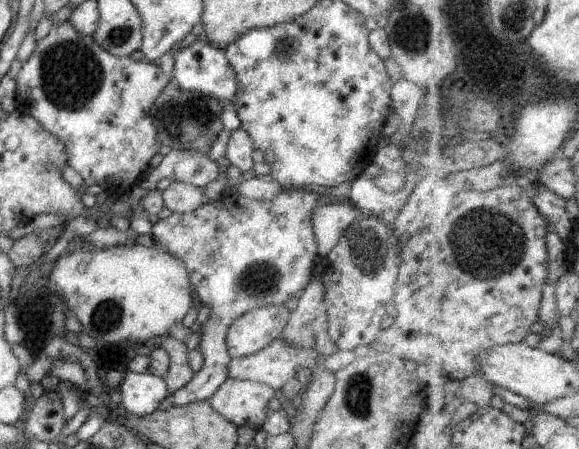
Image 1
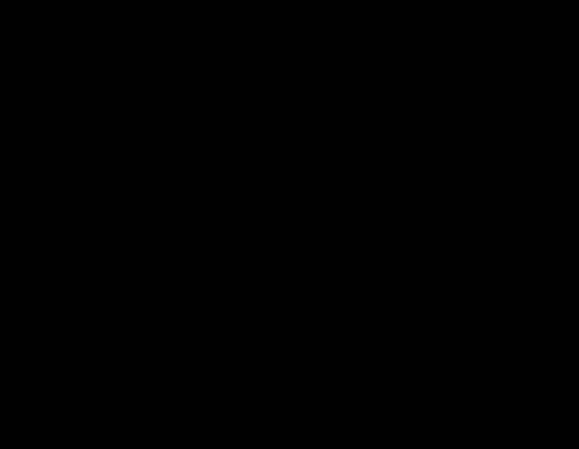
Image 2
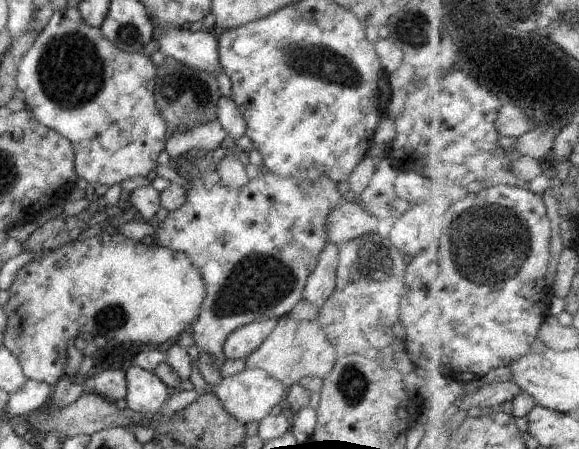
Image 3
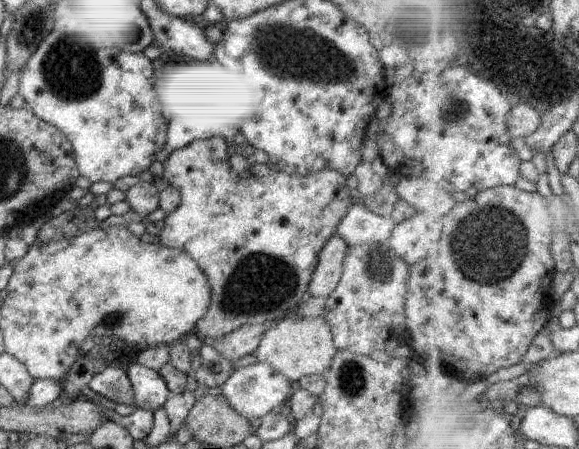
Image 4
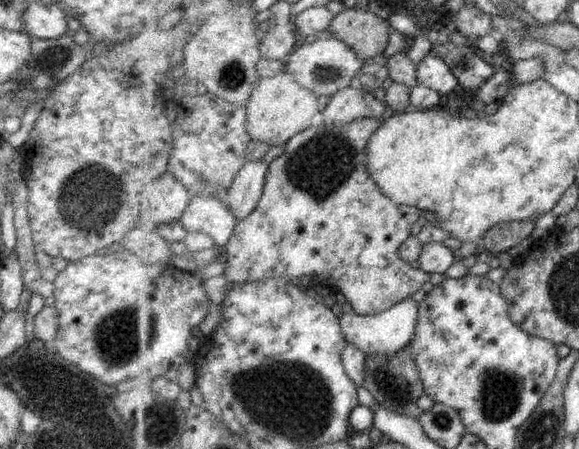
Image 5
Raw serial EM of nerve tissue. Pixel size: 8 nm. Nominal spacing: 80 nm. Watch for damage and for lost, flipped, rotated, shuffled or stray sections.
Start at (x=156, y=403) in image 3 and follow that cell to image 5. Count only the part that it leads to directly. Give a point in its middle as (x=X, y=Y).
(x=434, y=73)

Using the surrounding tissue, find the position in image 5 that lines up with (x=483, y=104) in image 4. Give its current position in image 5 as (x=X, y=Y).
(x=93, y=341)

